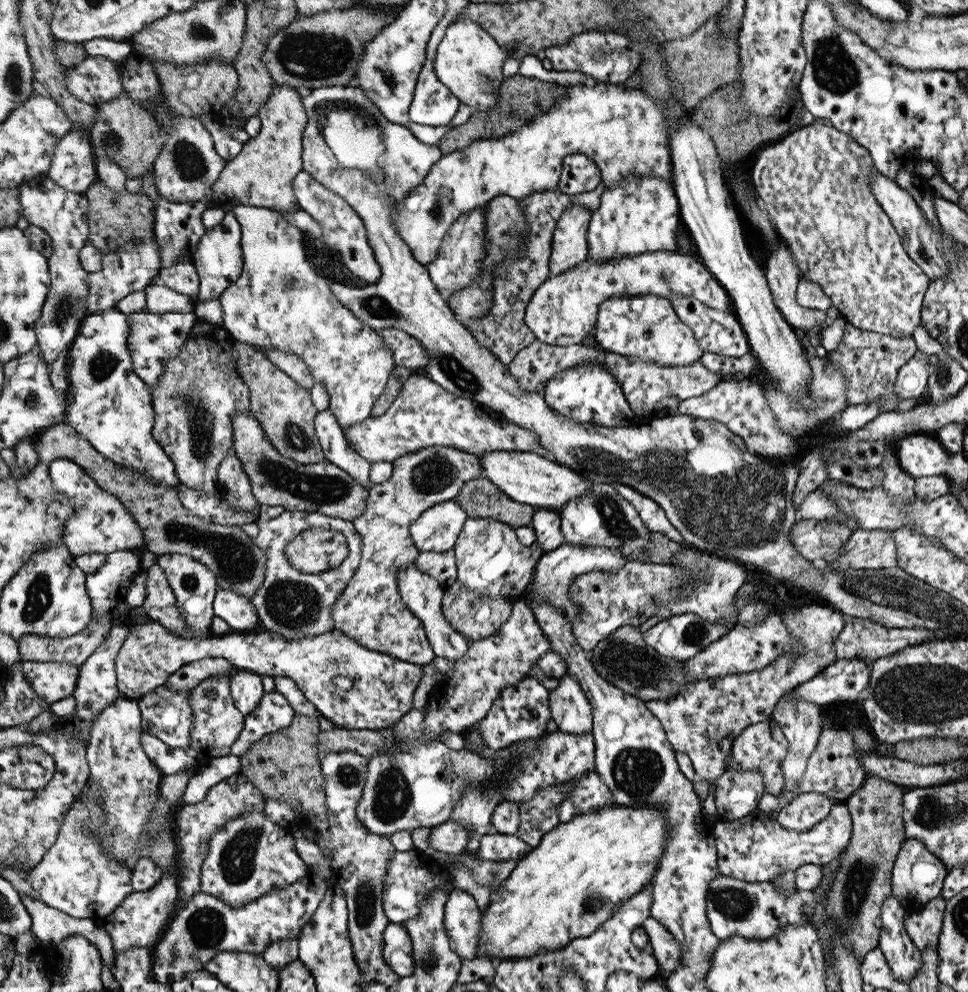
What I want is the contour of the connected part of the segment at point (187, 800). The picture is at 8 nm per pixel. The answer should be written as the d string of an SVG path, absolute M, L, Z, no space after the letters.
M229 754L229 756L221 756L217 760L213 760L213 758L205 760L199 774L189 780L185 794L181 798L181 804L185 804L185 806L199 804L215 784L231 778L233 774L241 774L241 762L237 756Z

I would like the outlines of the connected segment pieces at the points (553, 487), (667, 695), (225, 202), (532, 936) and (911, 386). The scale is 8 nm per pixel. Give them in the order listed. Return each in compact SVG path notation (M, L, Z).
M483 452L477 454L481 462L481 478L495 484L503 494L507 494L511 500L543 510L559 510L569 500L585 494L591 488L591 482L581 478L577 472L573 472L567 466L561 466L557 462L549 462L541 456L535 456L531 452Z
M623 626L617 628L613 634L609 634L605 640L599 640L597 646L591 650L591 662L595 664L595 670L611 682L613 686L625 690L627 694L633 694L645 702L657 702L657 700L671 700L679 692L683 692L689 684L697 682L693 676L687 676L685 660L675 660L669 656L661 656L657 650L645 644L643 634L639 628Z
M275 86L271 90L257 114L261 120L259 134L243 144L241 152L225 164L225 170L211 186L211 206L215 210L231 212L235 206L257 206L287 212L297 208L293 178L303 170L303 130L309 122L301 92L295 86Z
M613 806L597 810L595 814L579 814L565 826L559 824L553 832L543 834L537 848L521 858L509 878L491 894L487 908L483 908L477 950L483 946L485 954L477 958L487 958L493 964L501 964L503 960L527 960L563 950L577 938L589 938L601 930L635 892L649 886L657 870L657 860L665 850L665 836L665 822L657 810L639 810L631 806Z
M915 352L915 356L899 370L895 392L901 398L925 398L925 390L929 386L929 376L933 376L933 370L935 368L929 362L929 354Z

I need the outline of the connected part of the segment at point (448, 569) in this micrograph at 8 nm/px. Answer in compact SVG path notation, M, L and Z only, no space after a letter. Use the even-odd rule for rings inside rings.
M453 548L447 552L421 552L413 566L437 580L441 588L449 588L457 582L457 558Z

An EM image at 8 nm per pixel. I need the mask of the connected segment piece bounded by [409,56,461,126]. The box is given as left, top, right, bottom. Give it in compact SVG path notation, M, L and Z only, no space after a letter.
M435 56L427 58L419 72L413 102L409 106L409 120L425 126L447 126L459 110L461 100L449 86L437 80L433 60Z

